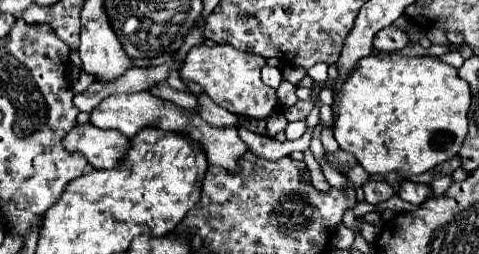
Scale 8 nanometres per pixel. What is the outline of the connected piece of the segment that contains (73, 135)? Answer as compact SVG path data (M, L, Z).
M91 123L75 125L65 137L63 147L67 151L79 151L95 169L109 169L121 161L121 153L129 145L129 139L115 129L97 129Z

